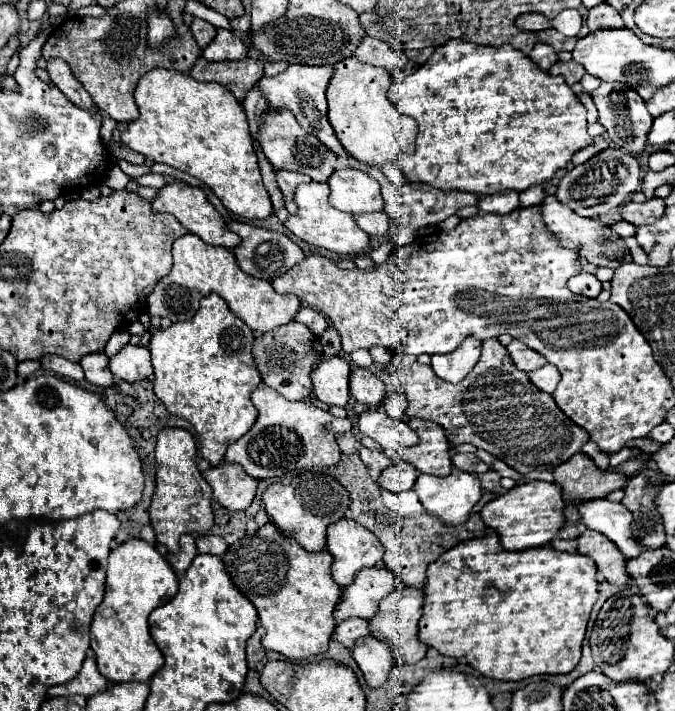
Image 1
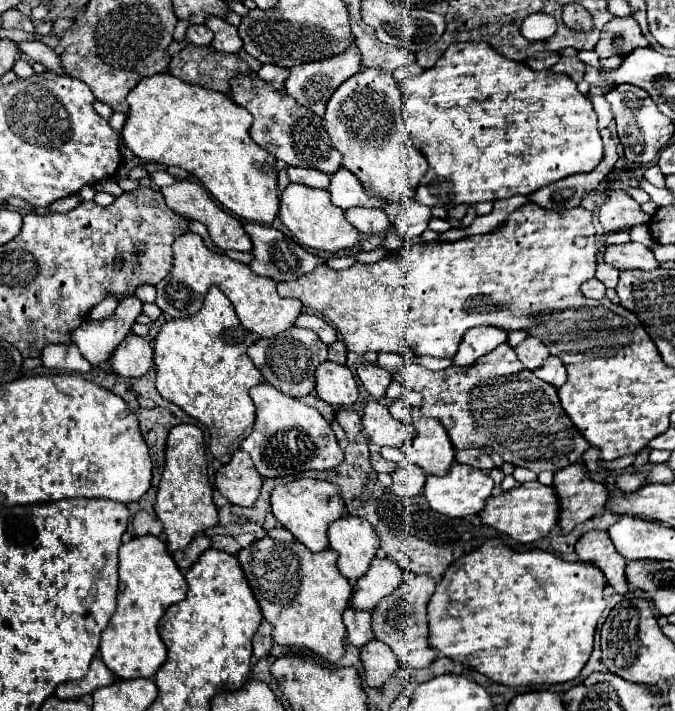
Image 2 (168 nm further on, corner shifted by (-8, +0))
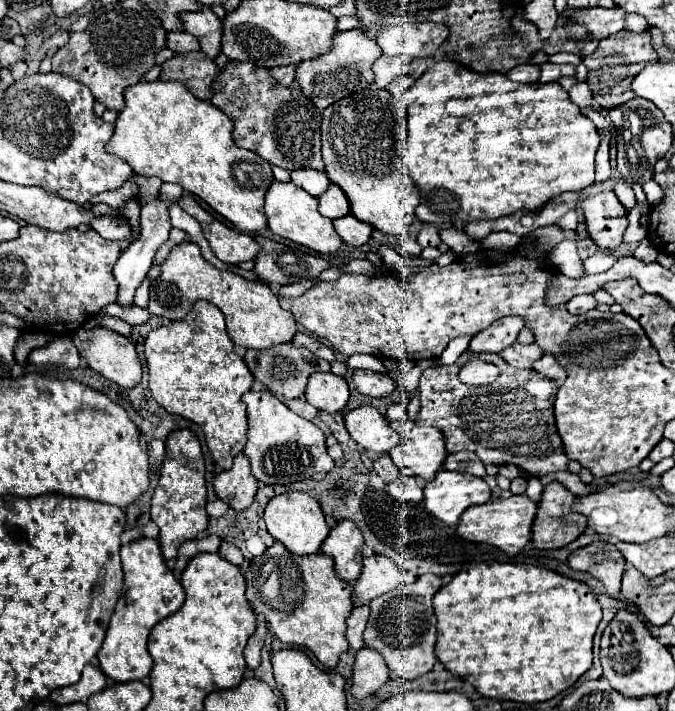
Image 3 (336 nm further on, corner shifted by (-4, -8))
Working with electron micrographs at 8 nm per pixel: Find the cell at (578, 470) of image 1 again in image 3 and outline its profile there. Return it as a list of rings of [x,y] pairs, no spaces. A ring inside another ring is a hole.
[[[558,480],[544,488],[532,528],[532,542],[536,548],[562,548],[586,530],[586,518],[572,510],[576,500],[578,498]]]

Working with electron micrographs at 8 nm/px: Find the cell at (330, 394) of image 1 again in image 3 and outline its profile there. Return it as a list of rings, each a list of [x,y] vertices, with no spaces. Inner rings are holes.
[[[316,372],[308,380],[306,400],[322,412],[340,412],[348,404],[348,384],[332,372]]]

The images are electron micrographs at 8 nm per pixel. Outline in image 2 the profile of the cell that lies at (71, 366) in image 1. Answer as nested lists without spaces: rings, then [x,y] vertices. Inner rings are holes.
[[[74,344],[44,346],[40,360],[46,368],[54,368],[54,370],[68,370],[68,372],[80,372],[80,374],[86,374],[92,370],[90,362],[82,358],[80,350]]]

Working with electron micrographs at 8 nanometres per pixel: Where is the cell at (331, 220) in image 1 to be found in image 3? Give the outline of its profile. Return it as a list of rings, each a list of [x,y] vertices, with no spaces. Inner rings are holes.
[[[274,180],[272,186],[268,188],[264,210],[266,210],[266,216],[268,216],[268,228],[282,238],[288,238],[296,244],[312,248],[320,254],[332,254],[342,246],[342,238],[336,234],[332,220],[324,218],[318,212],[318,200],[314,196],[310,196],[306,190],[294,186],[292,182],[282,184],[282,182]]]

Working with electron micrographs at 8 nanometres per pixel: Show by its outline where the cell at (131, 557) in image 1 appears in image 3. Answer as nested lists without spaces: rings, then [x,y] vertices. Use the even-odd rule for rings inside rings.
[[[140,538],[124,544],[120,548],[120,556],[124,568],[124,590],[114,608],[104,644],[98,650],[98,664],[108,678],[116,682],[130,682],[144,680],[150,674],[154,658],[148,652],[148,634],[160,620],[180,610],[184,602],[184,588],[166,568],[158,540]]]

